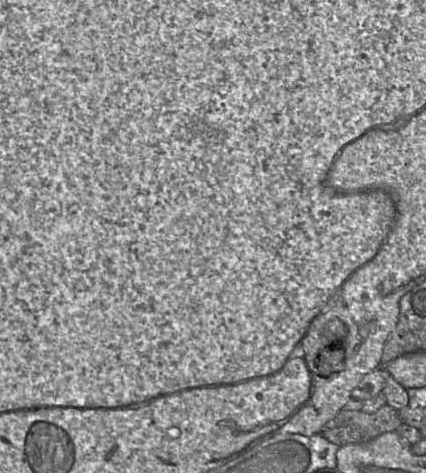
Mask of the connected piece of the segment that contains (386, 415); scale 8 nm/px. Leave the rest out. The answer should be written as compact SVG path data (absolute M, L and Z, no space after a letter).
M386 404L372 414L361 410L341 410L324 425L320 434L340 447L368 442L397 430L401 424L398 411Z

